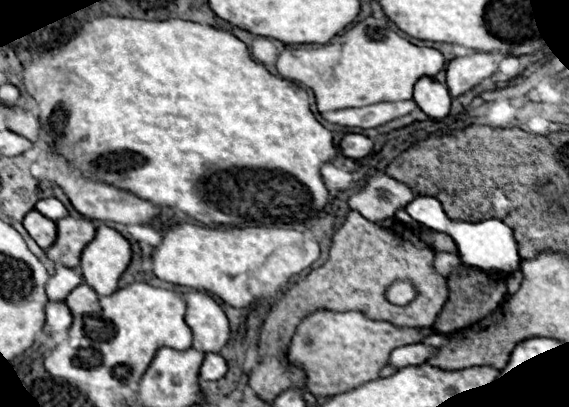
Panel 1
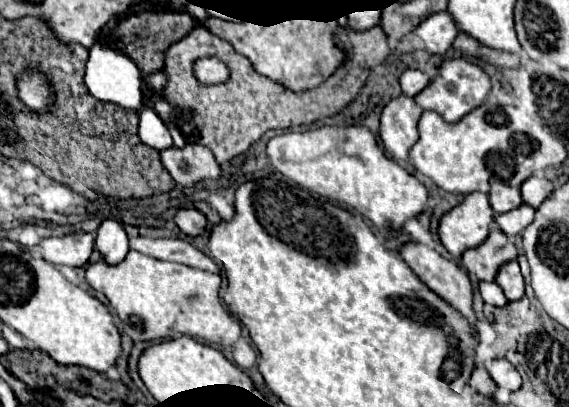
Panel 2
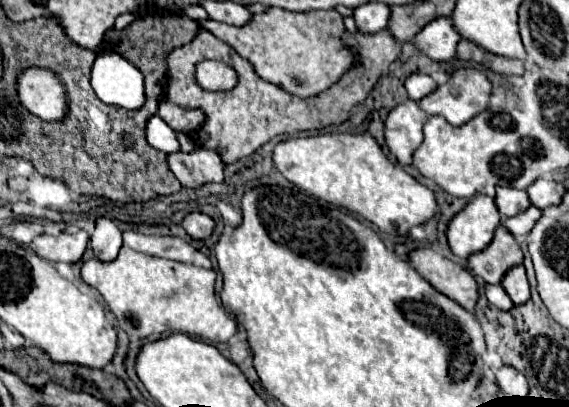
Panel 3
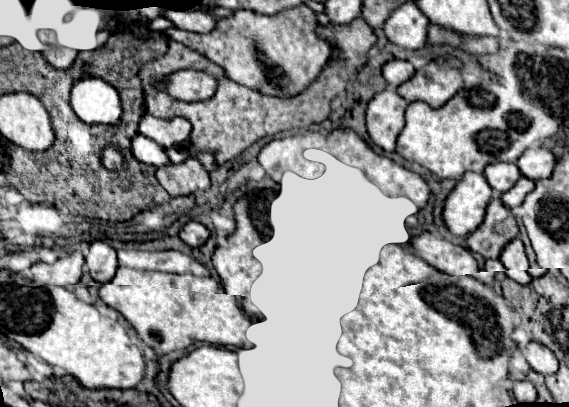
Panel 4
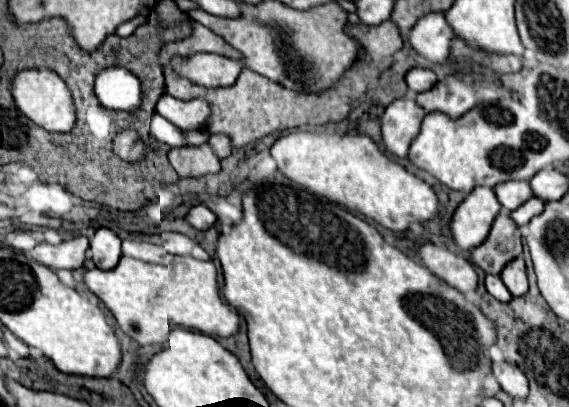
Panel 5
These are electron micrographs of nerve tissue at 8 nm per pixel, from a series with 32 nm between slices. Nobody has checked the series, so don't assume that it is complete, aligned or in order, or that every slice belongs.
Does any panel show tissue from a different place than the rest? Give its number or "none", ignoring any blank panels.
none

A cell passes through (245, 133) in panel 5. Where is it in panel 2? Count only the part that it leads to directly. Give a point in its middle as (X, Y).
(227, 118)

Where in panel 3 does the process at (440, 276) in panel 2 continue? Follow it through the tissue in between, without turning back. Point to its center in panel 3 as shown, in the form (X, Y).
(454, 283)

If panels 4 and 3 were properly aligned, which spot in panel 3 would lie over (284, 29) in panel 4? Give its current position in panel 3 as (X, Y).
(312, 31)

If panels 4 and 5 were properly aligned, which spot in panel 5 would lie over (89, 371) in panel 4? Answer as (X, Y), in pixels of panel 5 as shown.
(64, 354)

